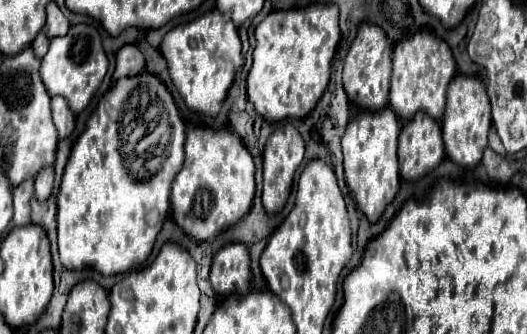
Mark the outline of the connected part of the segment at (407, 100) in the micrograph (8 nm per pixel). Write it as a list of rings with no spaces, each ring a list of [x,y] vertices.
[[[417,31],[393,49],[393,79],[389,105],[401,121],[409,121],[411,115],[415,115],[417,111],[425,111],[439,121],[445,109],[445,91],[449,81],[455,77],[455,71],[455,59],[449,45],[429,31]]]

